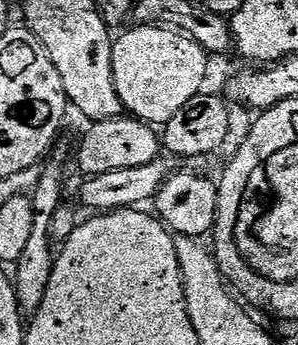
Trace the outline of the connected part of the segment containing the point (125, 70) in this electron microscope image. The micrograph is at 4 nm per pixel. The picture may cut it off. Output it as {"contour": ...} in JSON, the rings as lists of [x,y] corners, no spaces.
{"contour":[[[132,26],[121,31],[112,46],[112,65],[114,86],[125,113],[153,126],[167,124],[190,98],[201,95],[200,87],[208,76],[208,60],[209,53],[198,42],[175,28]]]}

